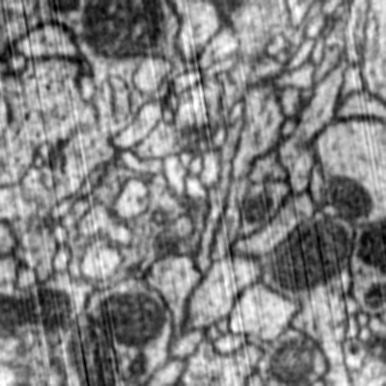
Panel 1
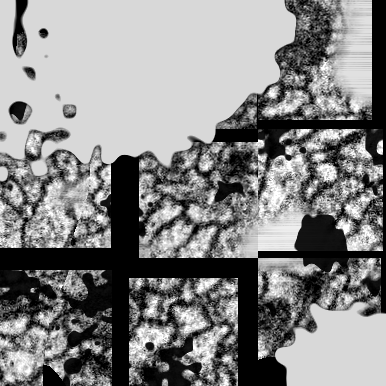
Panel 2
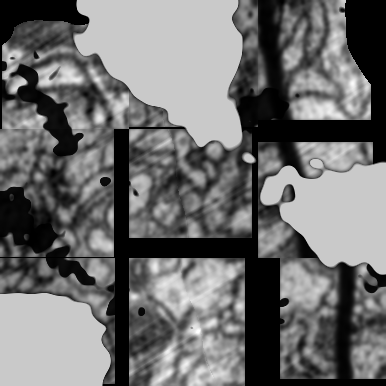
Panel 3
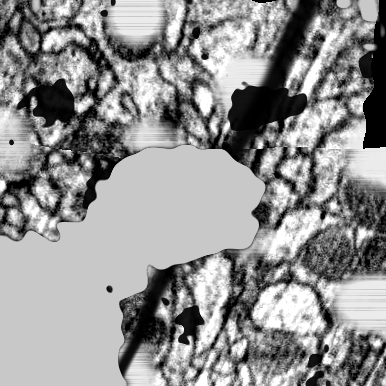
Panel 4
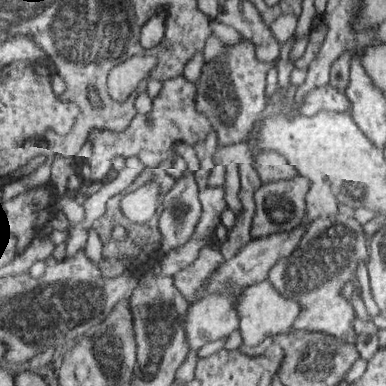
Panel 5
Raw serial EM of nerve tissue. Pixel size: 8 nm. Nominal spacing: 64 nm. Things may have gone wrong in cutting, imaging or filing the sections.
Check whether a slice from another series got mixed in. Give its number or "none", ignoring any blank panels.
2

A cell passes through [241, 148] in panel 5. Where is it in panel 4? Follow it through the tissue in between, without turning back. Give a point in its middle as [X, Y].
[299, 172]

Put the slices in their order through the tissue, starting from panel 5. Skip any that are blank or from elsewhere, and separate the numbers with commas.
5, 3, 1, 4

